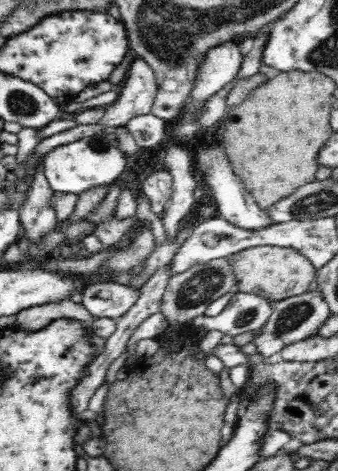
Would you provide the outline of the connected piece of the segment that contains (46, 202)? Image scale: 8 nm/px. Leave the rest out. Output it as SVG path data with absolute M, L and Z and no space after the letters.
M42 162L37 168L35 180L31 184L27 200L20 209L20 223L25 228L24 236L29 236L33 242L51 230L58 230L56 211L51 207L53 190L47 179L42 175Z

